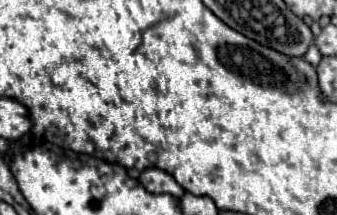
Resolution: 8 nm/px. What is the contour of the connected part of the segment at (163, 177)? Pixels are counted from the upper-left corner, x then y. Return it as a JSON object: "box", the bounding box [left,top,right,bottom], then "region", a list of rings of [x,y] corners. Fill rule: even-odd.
{"box":[140,168,184,198],"region":[[[146,168],[140,174],[140,182],[152,194],[172,194],[176,198],[184,196],[184,188],[168,172],[160,168]]]}

